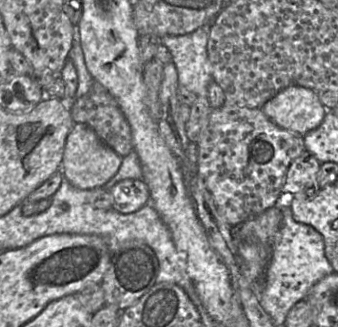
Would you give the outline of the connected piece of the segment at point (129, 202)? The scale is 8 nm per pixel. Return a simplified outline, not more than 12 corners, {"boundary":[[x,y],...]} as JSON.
{"boundary":[[142,179],[121,180],[109,192],[112,209],[136,212],[150,202]]}

